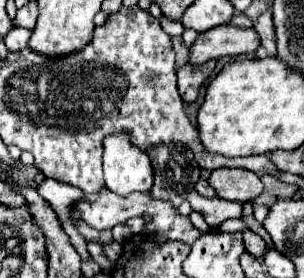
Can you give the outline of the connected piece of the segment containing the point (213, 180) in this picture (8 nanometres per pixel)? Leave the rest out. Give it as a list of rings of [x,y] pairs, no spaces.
[[[227,167],[215,169],[209,177],[209,185],[213,185],[219,197],[237,203],[249,203],[251,199],[259,197],[265,189],[257,173],[247,169],[227,169]]]

